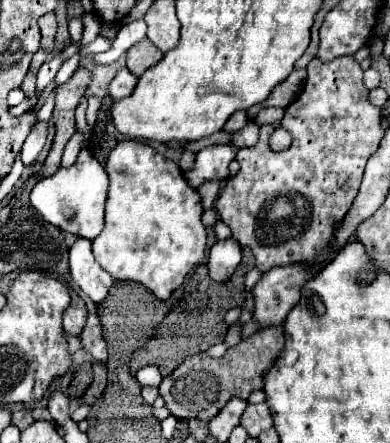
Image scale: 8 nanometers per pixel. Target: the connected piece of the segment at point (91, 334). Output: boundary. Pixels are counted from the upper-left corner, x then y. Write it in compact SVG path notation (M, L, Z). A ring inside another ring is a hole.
M86 299L86 307L88 307L88 323L84 325L82 333L80 333L80 341L82 347L94 357L98 359L102 365L106 365L106 341L102 337L102 329L100 329L100 321L98 321L98 313L96 313L96 303L92 303L90 299Z

